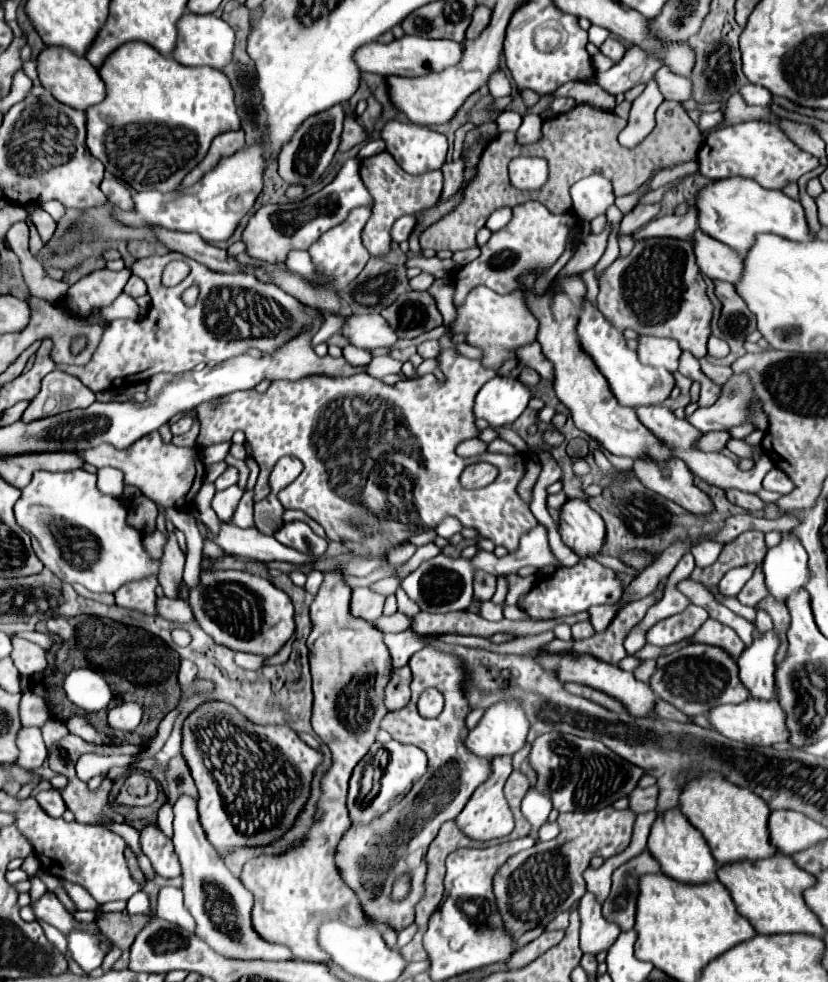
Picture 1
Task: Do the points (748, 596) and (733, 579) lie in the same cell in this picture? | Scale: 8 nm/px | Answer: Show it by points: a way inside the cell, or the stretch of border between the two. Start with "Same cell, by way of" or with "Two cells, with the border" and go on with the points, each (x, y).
Two cells, with the border (736, 597), (755, 574), (757, 565)

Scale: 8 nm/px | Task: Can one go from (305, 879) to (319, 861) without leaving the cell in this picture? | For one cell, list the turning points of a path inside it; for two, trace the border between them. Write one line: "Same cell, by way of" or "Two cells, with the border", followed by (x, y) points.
Same cell, by way of (307, 874)

